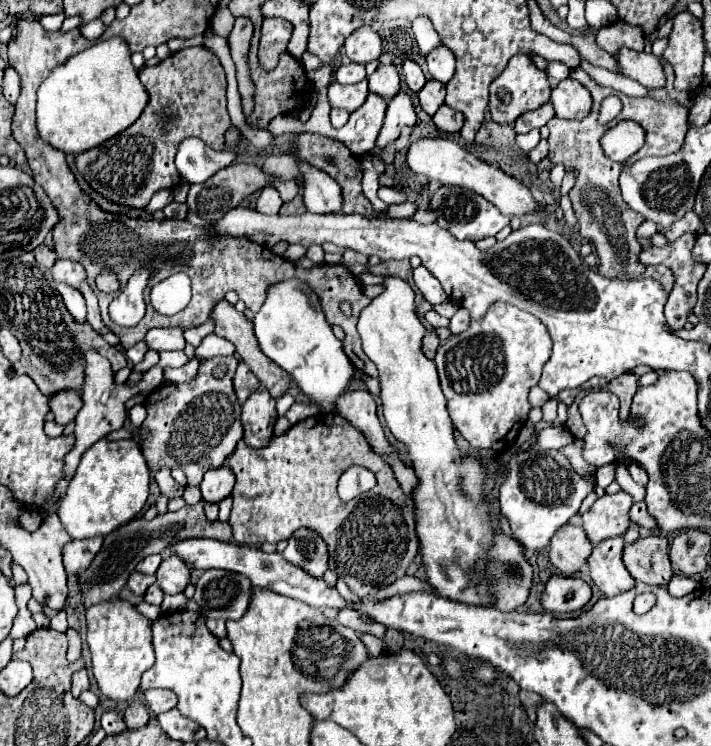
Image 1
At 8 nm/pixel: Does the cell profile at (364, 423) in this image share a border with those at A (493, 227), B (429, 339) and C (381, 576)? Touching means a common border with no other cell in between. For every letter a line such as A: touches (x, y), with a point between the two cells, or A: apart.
A: apart
B: apart
C: touches (359, 431)

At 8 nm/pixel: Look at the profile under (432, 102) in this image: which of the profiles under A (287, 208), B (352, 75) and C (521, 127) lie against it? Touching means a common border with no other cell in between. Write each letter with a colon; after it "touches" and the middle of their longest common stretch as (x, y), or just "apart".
A: apart
B: apart
C: apart

